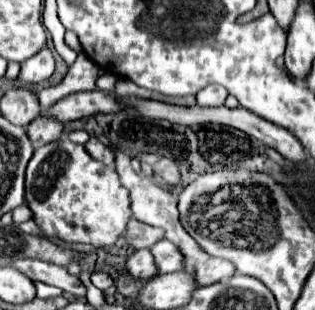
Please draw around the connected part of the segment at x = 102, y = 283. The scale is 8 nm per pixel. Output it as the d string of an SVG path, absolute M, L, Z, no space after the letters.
M93 272L91 274L91 282L93 286L97 286L99 290L107 290L113 286L113 278L107 272Z

